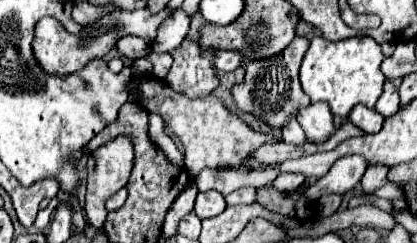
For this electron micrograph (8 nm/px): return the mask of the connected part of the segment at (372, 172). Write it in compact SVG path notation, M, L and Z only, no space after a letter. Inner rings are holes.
M369 165L361 179L361 186L363 190L370 193L385 185L388 182L388 172L389 167L385 165Z

